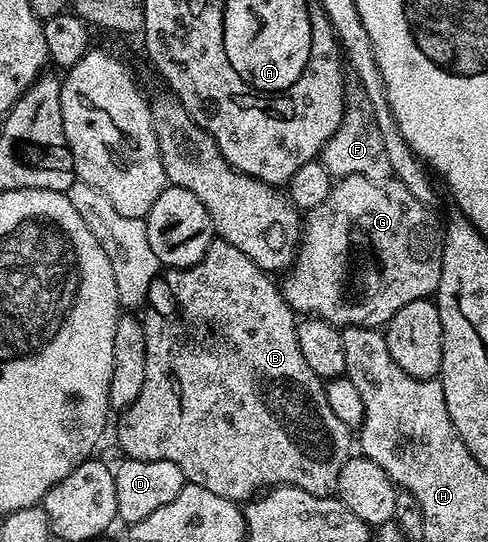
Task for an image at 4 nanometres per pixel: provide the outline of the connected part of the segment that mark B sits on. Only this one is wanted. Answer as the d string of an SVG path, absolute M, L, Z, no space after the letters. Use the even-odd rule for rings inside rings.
M218 237L212 238L205 257L197 265L167 269L161 277L156 277L147 294L147 315L142 316L145 329L145 383L141 385L137 401L133 401L133 405L129 405L118 416L119 424L115 427L115 439L126 458L137 461L173 461L173 465L181 469L186 482L201 485L201 489L209 489L209 493L217 493L217 497L236 501L250 501L264 489L284 485L305 489L305 493L314 495L331 497L336 494L341 469L353 451L353 435L349 428L341 425L333 409L329 409L324 380L319 379L313 369L309 369L309 364L301 354L301 345L297 345L296 312L283 300L282 290L276 280L274 283L271 279L274 278L262 271L252 259L245 257L241 249L233 249L233 245Z

